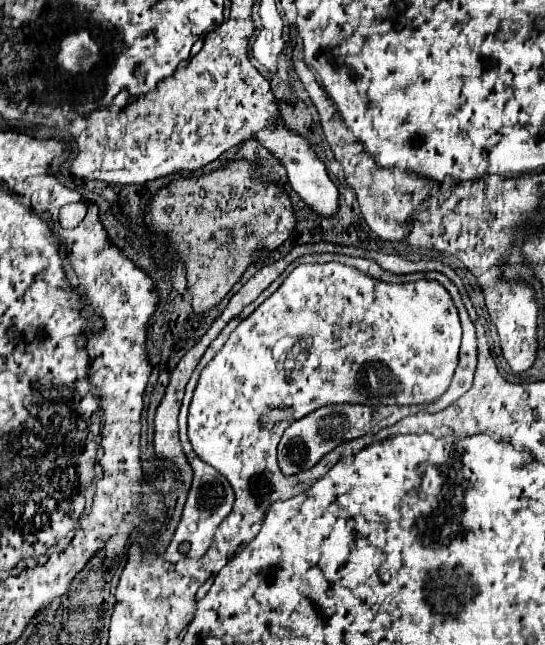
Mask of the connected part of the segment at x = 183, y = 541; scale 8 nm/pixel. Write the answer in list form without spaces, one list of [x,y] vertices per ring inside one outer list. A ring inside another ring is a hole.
[[[233,318],[233,320],[221,330],[221,334],[211,342],[211,346],[209,346],[207,352],[203,354],[199,366],[195,368],[195,372],[193,372],[193,376],[191,376],[191,380],[189,380],[189,384],[187,384],[187,390],[185,390],[185,398],[183,398],[183,406],[181,406],[181,414],[179,414],[179,436],[181,436],[183,450],[185,450],[185,454],[187,454],[187,458],[189,458],[189,464],[191,464],[195,476],[193,476],[193,486],[191,486],[191,490],[189,490],[189,498],[187,498],[187,504],[185,504],[185,510],[183,510],[183,516],[181,516],[181,522],[179,522],[175,534],[173,534],[173,540],[171,540],[169,548],[167,548],[165,554],[163,554],[169,562],[179,562],[179,560],[183,560],[183,558],[197,558],[197,556],[203,556],[203,554],[209,550],[209,546],[211,546],[211,540],[213,540],[213,534],[215,534],[217,526],[227,518],[227,514],[229,514],[231,508],[233,508],[233,488],[231,488],[231,484],[229,484],[213,466],[209,466],[207,462],[203,462],[203,460],[193,452],[193,448],[191,448],[191,444],[189,444],[189,438],[187,438],[187,408],[189,408],[189,402],[191,402],[191,396],[193,396],[193,390],[195,390],[195,384],[197,384],[197,378],[199,378],[199,372],[201,372],[203,366],[221,350],[221,346],[225,344],[227,336],[231,334],[231,330],[233,330],[237,324],[239,324],[237,318]]]

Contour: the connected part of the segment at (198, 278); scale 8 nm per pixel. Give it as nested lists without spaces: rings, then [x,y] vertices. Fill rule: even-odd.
[[[245,160],[229,162],[227,168],[211,174],[179,178],[171,184],[151,200],[145,220],[153,232],[163,232],[171,248],[181,256],[187,268],[193,310],[203,314],[217,306],[233,284],[239,282],[247,266],[257,260],[257,248],[275,250],[289,238],[295,216],[285,190],[257,180]]]

